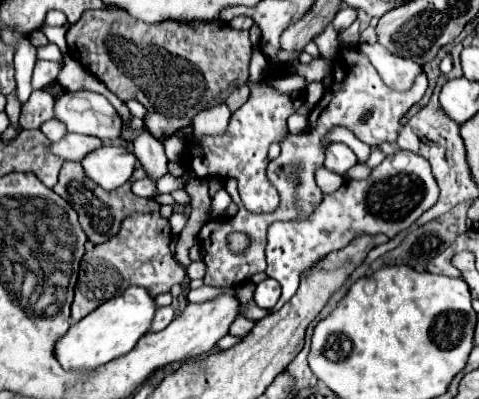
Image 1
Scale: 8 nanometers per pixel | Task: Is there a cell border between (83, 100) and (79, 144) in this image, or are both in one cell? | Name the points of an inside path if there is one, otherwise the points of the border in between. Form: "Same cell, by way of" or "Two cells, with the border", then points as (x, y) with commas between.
Two cells, with the border (67, 133), (77, 133), (84, 134), (87, 136), (94, 136), (96, 139), (102, 140), (102, 143)

